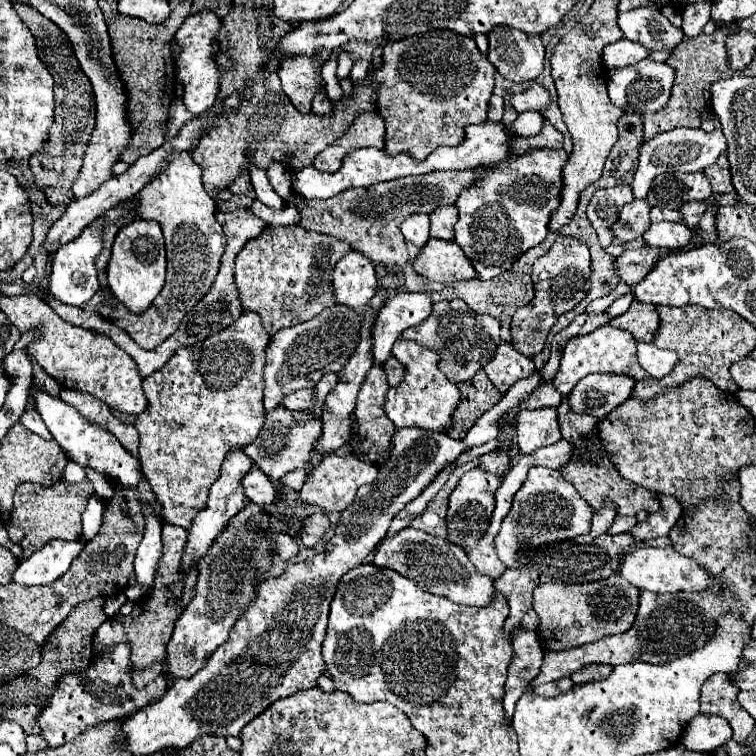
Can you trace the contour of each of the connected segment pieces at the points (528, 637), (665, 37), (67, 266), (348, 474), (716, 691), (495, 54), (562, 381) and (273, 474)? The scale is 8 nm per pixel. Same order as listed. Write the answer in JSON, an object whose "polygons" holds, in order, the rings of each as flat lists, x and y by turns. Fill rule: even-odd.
{"polygons":[[[522,629,514,637,514,659,508,667,508,681,506,681,506,695,504,695,504,711,506,717,512,719,516,701,528,691,528,683,540,673,542,665,542,649,536,633]],[[638,7,620,13,618,25,626,39,642,43,650,51,674,49,684,39,682,29,676,29,656,7]],[[120,205,106,211,102,217,98,217,94,223,90,223,82,235,78,239,74,239,72,243,60,247,56,253,54,253,54,265,52,265,52,275,50,275,50,295,56,297,58,301,66,303,66,305,82,305,86,303,94,293,96,289,100,289,100,283,98,283,98,273,96,273,96,267,94,267,94,261,96,257,100,255,102,251,102,235,100,231,110,225,114,219,122,217,124,211,120,211]],[[328,455,322,459,322,463,306,477,302,489,300,489,300,501,306,505,320,507,324,513,332,511,344,511,352,501,360,485,372,483,376,479,378,467,374,463,364,463,356,459,354,455,348,457,338,457,338,455]],[[719,672,710,676,701,687,700,711,724,717,734,731,732,739,744,745,746,737,754,731,754,719,740,707,739,691,730,674]],[[496,27,490,35,488,61,496,71,514,83,534,81,544,69,544,47,540,37,520,35,516,29]],[[604,325,604,327,596,329,590,335,572,339,566,345,566,349,564,349,560,369,558,369,558,373,556,373,556,377,554,377,552,383,554,383,554,387,562,395,568,395,572,391,572,387,582,377,586,377,590,373,622,373,622,375,628,375,628,377,632,377,636,381,642,381,644,377,648,377,648,373,644,373,642,367,638,365,638,359,636,359,636,341,632,339,632,335,626,333,626,331,614,329,612,325]],[[276,407,272,413,266,413,266,423,264,423,258,439,254,443,250,443,244,449,244,453,272,481,278,481,294,469,308,469,310,451,314,447,314,441,320,437,320,433,322,433,320,419,312,419,304,411,288,411,284,407]]]}

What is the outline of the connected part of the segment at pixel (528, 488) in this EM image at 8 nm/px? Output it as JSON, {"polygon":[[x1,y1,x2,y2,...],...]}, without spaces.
{"polygon":[[532,467,528,471,528,479,514,497,508,517,502,521,502,529,496,537,496,553,506,567,516,567,516,555,522,547,538,547,544,543,556,543,584,535,590,531,592,515,592,507,558,471,546,467]]}

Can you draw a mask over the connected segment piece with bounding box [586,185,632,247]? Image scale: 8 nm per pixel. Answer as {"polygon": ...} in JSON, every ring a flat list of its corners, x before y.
{"polygon":[[620,185,620,187,610,187,610,189,598,189,586,209,586,215,596,229,600,243,608,247,614,241,612,235,612,225,620,217,620,211,626,203,632,203,632,187,630,185]]}

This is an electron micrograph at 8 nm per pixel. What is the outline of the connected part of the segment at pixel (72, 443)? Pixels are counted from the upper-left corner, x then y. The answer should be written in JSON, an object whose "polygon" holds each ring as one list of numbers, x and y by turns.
{"polygon":[[32,385,30,387,30,395,34,399,34,405,36,405,36,411,40,413,40,417,44,419,48,431,52,433,52,437,58,441,58,445,62,447,62,451,76,463,80,465,88,465,92,467,94,471,98,471,100,475,108,477,108,481,116,479,118,483,130,487,130,489,136,489,140,479,142,479,142,473,140,473,140,463,138,459,124,451,124,447,120,445,120,441,116,437,112,437,108,431,104,431,102,427,98,425,92,425,88,419,84,419,72,405,64,403,62,399,58,397,52,397,48,395,40,385]]}

